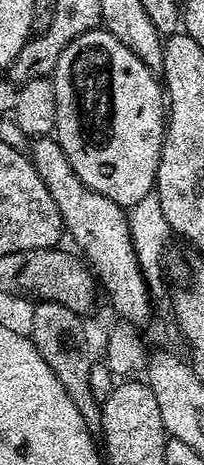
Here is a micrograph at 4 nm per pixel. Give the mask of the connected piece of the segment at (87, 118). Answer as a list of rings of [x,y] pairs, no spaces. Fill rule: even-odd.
[[[95,30],[80,34],[65,48],[54,67],[52,79],[56,90],[56,139],[78,177],[92,190],[104,194],[104,198],[112,198],[112,202],[127,210],[153,193],[168,115],[159,77],[112,33]]]

